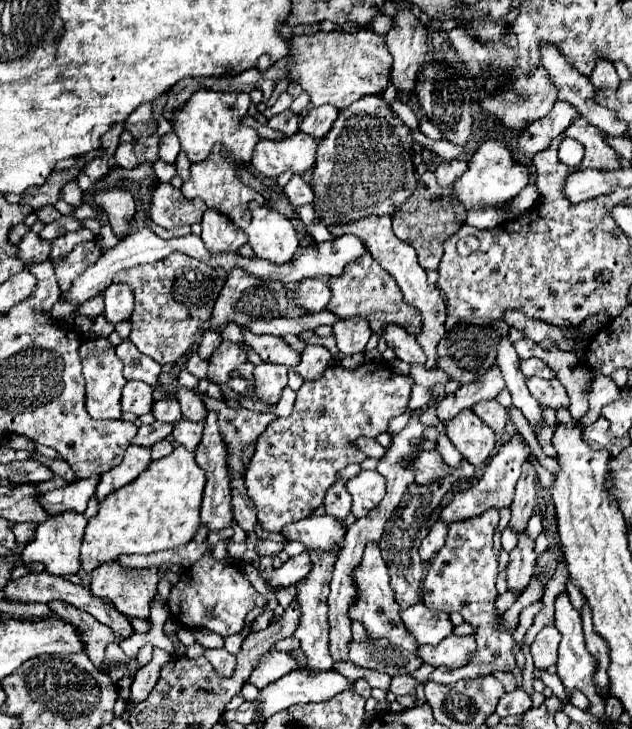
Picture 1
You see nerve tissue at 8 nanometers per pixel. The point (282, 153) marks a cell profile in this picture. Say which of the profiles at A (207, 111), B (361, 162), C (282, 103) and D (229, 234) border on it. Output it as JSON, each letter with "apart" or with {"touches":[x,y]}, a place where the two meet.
{"A":{"touches":[253,151]},"B":{"touches":[316,154]},"C":"apart","D":"apart"}

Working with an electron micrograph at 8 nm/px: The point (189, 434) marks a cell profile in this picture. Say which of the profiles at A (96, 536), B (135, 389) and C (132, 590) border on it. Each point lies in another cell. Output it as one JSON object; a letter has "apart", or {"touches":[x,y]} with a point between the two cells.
{"A":{"touches":[187,449]},"B":"apart","C":"apart"}

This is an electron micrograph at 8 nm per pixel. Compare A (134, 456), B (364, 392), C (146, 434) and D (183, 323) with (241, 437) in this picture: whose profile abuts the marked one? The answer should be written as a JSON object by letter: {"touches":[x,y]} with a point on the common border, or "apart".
{"A":"apart","B":{"touches":[264,429]},"C":"apart","D":"apart"}

